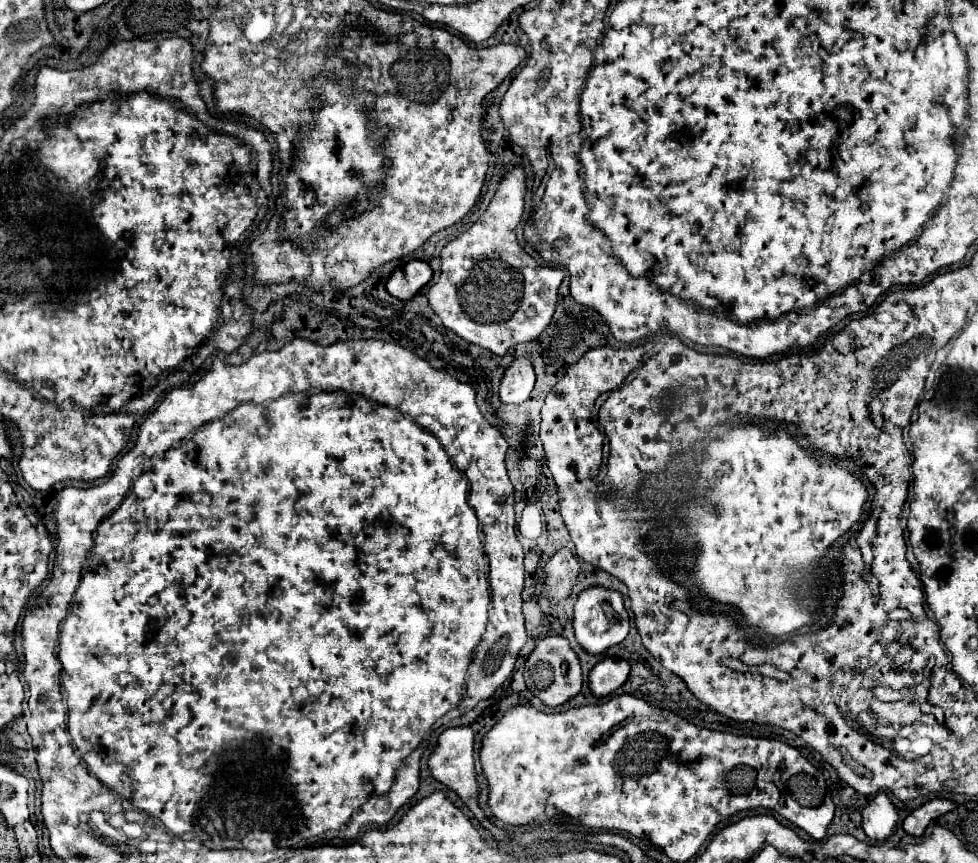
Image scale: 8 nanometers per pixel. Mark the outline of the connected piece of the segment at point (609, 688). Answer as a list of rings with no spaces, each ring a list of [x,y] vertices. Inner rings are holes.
[[[605,658],[589,672],[589,688],[597,698],[609,696],[629,678],[629,662],[621,658]]]

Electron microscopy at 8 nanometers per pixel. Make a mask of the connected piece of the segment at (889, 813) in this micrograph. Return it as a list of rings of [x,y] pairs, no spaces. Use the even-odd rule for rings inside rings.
[[[877,794],[863,808],[861,828],[871,840],[885,840],[893,834],[897,824],[897,810],[887,798],[887,794]]]

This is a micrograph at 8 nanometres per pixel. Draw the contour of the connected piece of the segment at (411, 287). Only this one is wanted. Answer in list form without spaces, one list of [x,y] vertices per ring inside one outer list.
[[[411,260],[409,264],[405,264],[403,268],[397,268],[393,272],[385,286],[387,286],[387,292],[391,296],[395,296],[397,300],[411,300],[431,280],[431,276],[433,276],[433,272],[431,272],[429,264]]]

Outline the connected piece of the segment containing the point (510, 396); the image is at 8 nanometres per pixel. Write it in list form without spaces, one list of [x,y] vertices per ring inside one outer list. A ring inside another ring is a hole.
[[[515,358],[513,364],[505,370],[501,380],[501,402],[505,404],[521,404],[529,398],[535,386],[535,372],[527,358]]]

